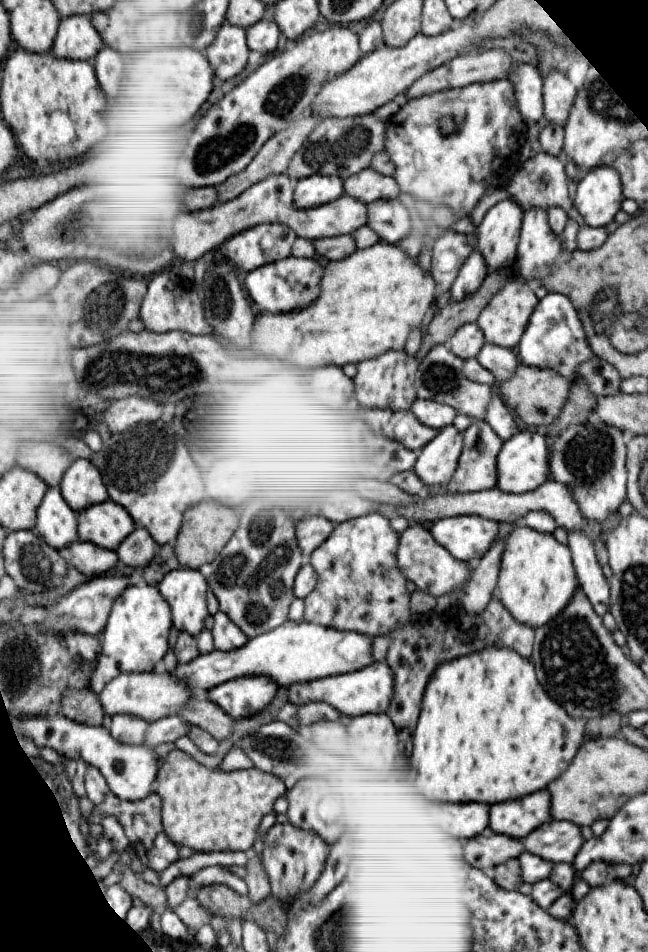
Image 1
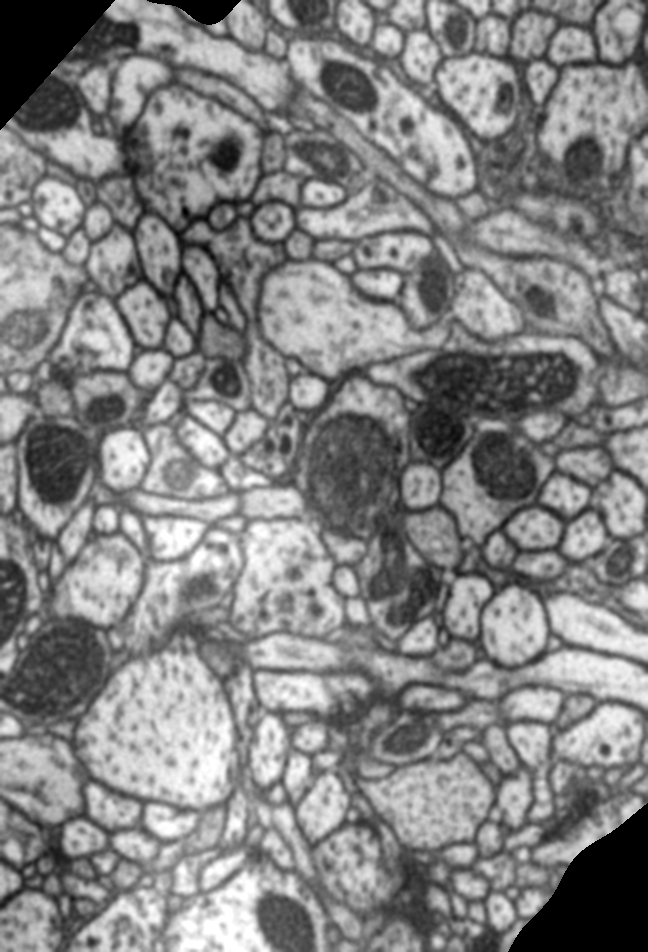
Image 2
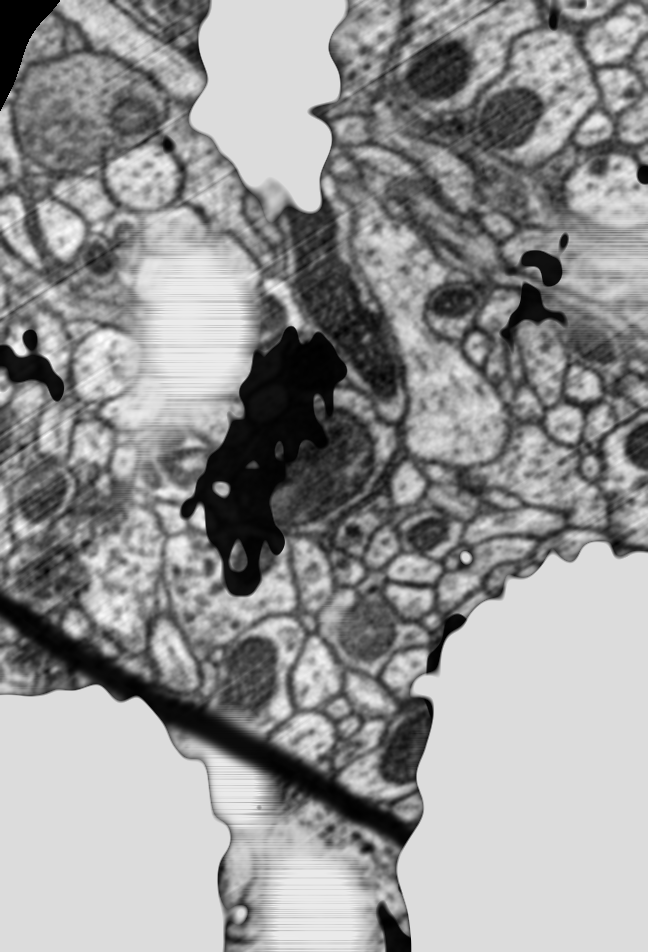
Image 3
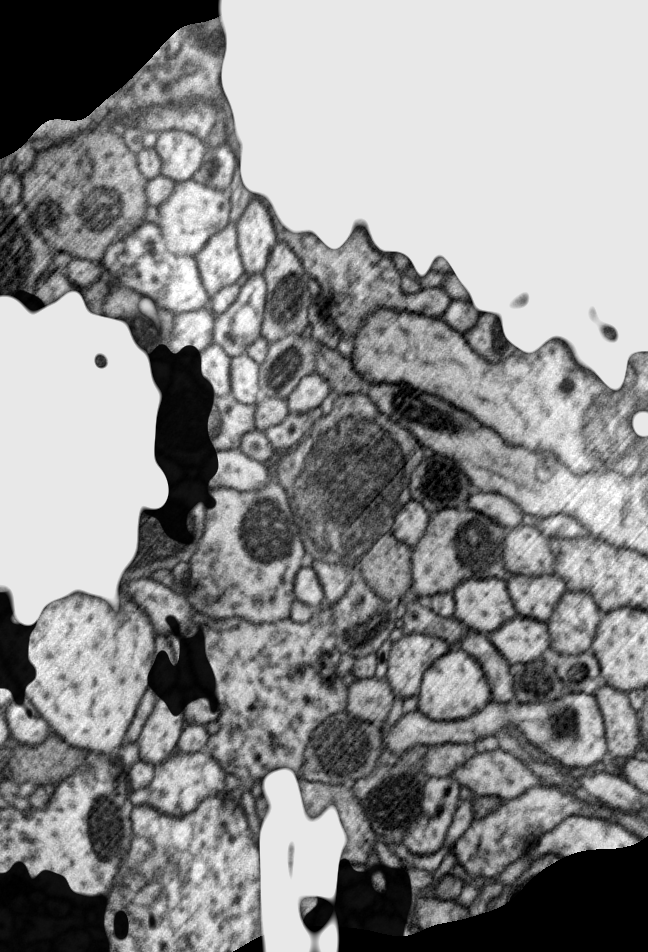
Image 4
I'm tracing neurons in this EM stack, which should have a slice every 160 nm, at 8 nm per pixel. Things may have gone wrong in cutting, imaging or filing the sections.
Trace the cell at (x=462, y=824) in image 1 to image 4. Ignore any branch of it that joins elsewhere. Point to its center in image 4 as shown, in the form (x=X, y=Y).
(x=30, y=728)

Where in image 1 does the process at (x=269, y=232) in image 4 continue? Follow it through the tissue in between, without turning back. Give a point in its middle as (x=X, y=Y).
(x=497, y=237)

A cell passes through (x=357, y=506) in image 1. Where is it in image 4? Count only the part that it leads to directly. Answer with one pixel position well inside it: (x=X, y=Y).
(x=231, y=468)

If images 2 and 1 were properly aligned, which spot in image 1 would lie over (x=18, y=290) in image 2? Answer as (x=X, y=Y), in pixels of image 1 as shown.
(x=631, y=292)

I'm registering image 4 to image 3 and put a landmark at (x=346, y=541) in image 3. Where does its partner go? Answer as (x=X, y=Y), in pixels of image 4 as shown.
(x=277, y=444)

